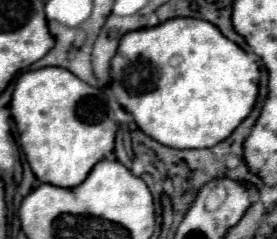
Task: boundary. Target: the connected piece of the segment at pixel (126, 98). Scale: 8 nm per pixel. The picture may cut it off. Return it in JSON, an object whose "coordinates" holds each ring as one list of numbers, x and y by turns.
{"coordinates":[[172,18,172,20,166,20,166,22,162,22,154,28,142,28,142,30,136,30,136,32,128,32,120,40,118,54,112,58,110,76,112,76,110,90,114,92,116,100,134,116,138,128,142,132,146,132,150,138,154,138,160,144,170,146,170,148,210,148,210,146,216,146,218,142,226,140,236,130,236,126,252,112,252,108,256,104,256,98,258,98,258,82,260,82,258,64,238,44,228,40,214,24,210,24,206,20,198,20,198,18]]}

